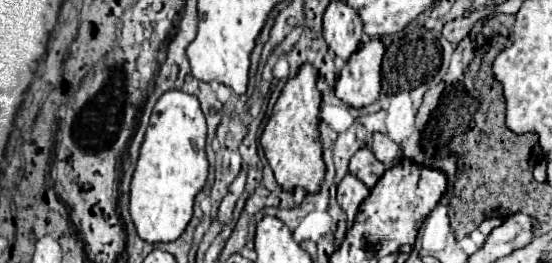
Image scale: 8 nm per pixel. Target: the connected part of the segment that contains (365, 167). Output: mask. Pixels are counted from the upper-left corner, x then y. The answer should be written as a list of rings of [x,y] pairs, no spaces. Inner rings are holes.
[[[361,148],[349,162],[349,172],[357,176],[367,188],[373,188],[377,180],[383,176],[385,166],[373,158],[373,152],[369,148]]]

